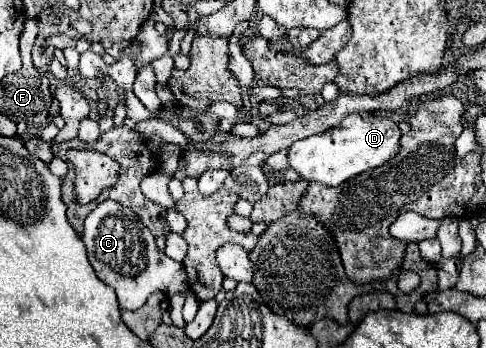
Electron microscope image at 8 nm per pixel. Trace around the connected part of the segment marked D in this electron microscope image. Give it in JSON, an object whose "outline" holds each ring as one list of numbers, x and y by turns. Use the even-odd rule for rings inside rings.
{"outline":[[350,113,326,133,294,141,288,151,288,161,294,171,298,171,306,181,318,181,322,185,334,187,348,181,354,175,376,169,398,155,400,147,400,129,398,125,384,115,374,113]]}

